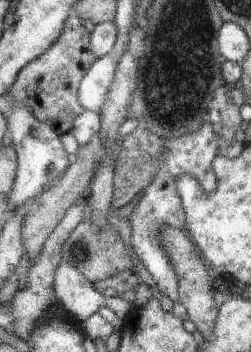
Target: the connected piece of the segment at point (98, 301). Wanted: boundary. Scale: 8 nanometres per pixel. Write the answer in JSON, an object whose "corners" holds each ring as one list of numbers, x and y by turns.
{"corners":[[61,259,54,279,59,307,76,322,86,321,94,313,98,314,100,307,109,308,118,318,128,317,133,304,120,297,104,297,94,289,94,285,84,276,84,273]]}

